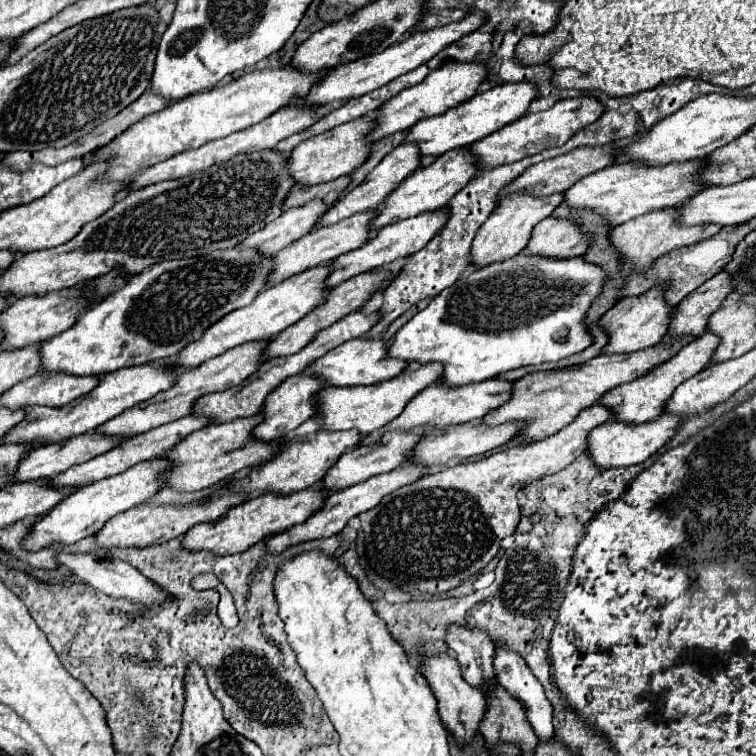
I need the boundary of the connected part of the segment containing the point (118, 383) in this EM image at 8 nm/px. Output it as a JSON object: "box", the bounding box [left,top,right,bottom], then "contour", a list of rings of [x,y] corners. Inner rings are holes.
{"box":[3,362,175,446],"contour":[[[157,362],[115,370],[113,374],[105,374],[99,380],[97,388],[93,388],[89,394],[81,396],[67,406],[61,406],[61,408],[33,406],[33,408],[29,408],[25,418],[17,426],[13,426],[13,430],[9,430],[5,434],[3,444],[27,444],[27,446],[45,444],[47,446],[47,444],[55,444],[61,440],[69,440],[69,438],[87,434],[87,432],[95,430],[99,424],[121,414],[123,410],[149,400],[151,396],[155,396],[161,390],[167,390],[169,386],[173,386],[173,382],[175,382],[173,372],[157,366]]]}

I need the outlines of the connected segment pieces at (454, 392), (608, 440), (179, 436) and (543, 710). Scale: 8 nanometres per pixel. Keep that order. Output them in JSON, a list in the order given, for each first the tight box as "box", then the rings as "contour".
[{"box":[359,380,511,446],"contour":[[[483,380],[483,382],[475,382],[475,384],[467,384],[467,386],[457,386],[457,388],[449,388],[445,384],[427,386],[425,390],[421,390],[421,394],[417,394],[409,402],[409,406],[405,406],[405,410],[401,412],[401,416],[397,416],[393,422],[389,422],[381,430],[375,430],[375,432],[363,436],[359,444],[361,446],[369,446],[373,442],[379,442],[381,436],[385,432],[391,432],[391,430],[457,426],[457,424],[481,420],[489,410],[493,410],[493,408],[501,406],[505,400],[509,400],[509,394],[511,394],[511,386],[509,384],[511,382],[507,382],[507,380]]]},{"box":[587,416,681,470],"contour":[[[659,416],[653,422],[647,424],[623,424],[623,422],[609,422],[601,424],[591,430],[587,436],[587,456],[593,460],[593,464],[599,470],[609,470],[609,468],[621,468],[621,466],[635,466],[645,462],[649,456],[653,456],[665,442],[669,442],[679,426],[681,418],[677,416]]]},{"box":[49,416,209,488],"contour":[[[185,416],[185,418],[179,418],[175,422],[169,422],[169,424],[163,424],[163,426],[157,426],[149,432],[143,432],[143,434],[137,434],[133,438],[127,438],[123,442],[119,442],[113,450],[105,452],[105,454],[99,454],[83,464],[75,464],[73,468],[57,474],[55,478],[49,480],[49,484],[53,488],[79,488],[79,486],[85,486],[85,484],[93,484],[97,480],[103,480],[103,478],[109,478],[109,476],[115,476],[115,474],[121,474],[123,470],[135,466],[137,462],[143,462],[143,460],[153,460],[161,454],[165,454],[169,450],[169,446],[177,444],[179,440],[183,440],[187,434],[207,426],[209,420],[207,418],[195,418],[195,416]]]},{"box":[493,648,555,742],"contour":[[[497,648],[495,650],[495,658],[493,658],[493,666],[497,670],[497,682],[513,696],[521,702],[521,706],[525,708],[525,716],[529,718],[529,724],[533,726],[539,742],[549,742],[553,736],[555,736],[555,730],[553,730],[553,716],[551,716],[551,702],[547,700],[545,692],[543,692],[543,686],[539,684],[539,680],[533,676],[533,672],[529,670],[529,666],[525,664],[525,660],[521,660],[519,654],[513,654],[509,650],[501,650]]]}]

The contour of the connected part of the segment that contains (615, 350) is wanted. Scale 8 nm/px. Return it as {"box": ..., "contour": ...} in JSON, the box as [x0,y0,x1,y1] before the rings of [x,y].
{"box":[599,286,673,354],"contour":[[[663,286],[649,290],[641,296],[623,298],[623,302],[617,302],[609,312],[605,312],[599,320],[599,326],[609,336],[609,342],[603,346],[601,354],[631,354],[637,350],[651,348],[661,342],[661,338],[667,334],[667,324],[673,308],[665,304],[663,300]]]}

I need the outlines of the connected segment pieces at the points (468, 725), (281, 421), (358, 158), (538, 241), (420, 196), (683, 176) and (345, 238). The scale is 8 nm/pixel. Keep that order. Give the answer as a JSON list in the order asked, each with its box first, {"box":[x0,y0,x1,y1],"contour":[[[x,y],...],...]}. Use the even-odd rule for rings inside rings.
[{"box":[425,654,485,746],"contour":[[[449,654],[427,658],[425,660],[425,678],[439,700],[439,716],[445,722],[445,726],[449,728],[449,732],[453,734],[457,746],[465,746],[465,742],[473,742],[479,732],[481,718],[485,718],[485,696],[481,694],[481,690],[469,686],[463,680],[457,660],[451,658]]]},{"box":[253,374,325,442],"contour":[[[297,374],[297,376],[289,376],[287,380],[283,380],[267,398],[265,404],[261,408],[263,414],[263,422],[259,422],[253,428],[253,438],[261,440],[261,442],[275,442],[285,438],[291,430],[295,430],[299,424],[303,424],[305,420],[309,420],[315,412],[313,412],[313,394],[319,392],[321,388],[325,388],[325,384],[317,378],[313,378],[311,374]]]},{"box":[287,118,373,186],"contour":[[[357,118],[347,124],[341,124],[333,130],[327,130],[325,134],[313,136],[293,148],[293,152],[287,158],[287,172],[295,180],[297,186],[313,186],[319,182],[329,182],[339,176],[347,176],[351,170],[361,166],[365,158],[369,156],[369,144],[365,142],[365,134],[373,128],[373,120],[369,118]]]},{"box":[523,218,589,258],"contour":[[[545,218],[533,228],[523,254],[547,258],[577,258],[585,252],[587,242],[589,238],[583,236],[573,222]]]},{"box":[369,148,475,232],"contour":[[[457,148],[457,150],[449,150],[447,154],[439,156],[431,166],[427,168],[419,168],[415,170],[411,176],[407,176],[381,204],[381,208],[377,210],[377,216],[371,220],[369,230],[377,232],[379,228],[411,218],[415,214],[423,214],[423,212],[431,212],[431,210],[441,210],[451,198],[453,194],[457,194],[471,178],[475,176],[475,166],[473,166],[473,156],[469,154],[467,148]]]},{"box":[563,160,701,226],"contour":[[[699,160],[689,162],[677,162],[677,164],[665,164],[665,166],[641,166],[641,164],[613,164],[605,170],[593,172],[579,182],[575,182],[569,190],[563,192],[563,204],[567,204],[569,210],[591,210],[607,220],[607,224],[619,226],[627,220],[639,218],[641,214],[649,214],[653,210],[665,210],[679,206],[689,194],[695,194],[701,190],[701,182],[693,178],[697,168],[701,166]]]},{"box":[267,212,375,286],"contour":[[[375,212],[353,214],[353,216],[349,216],[349,218],[345,218],[337,224],[315,228],[309,234],[305,234],[305,238],[299,238],[297,242],[293,242],[293,246],[285,246],[285,250],[279,250],[273,256],[273,266],[271,266],[271,272],[269,272],[269,278],[267,278],[267,286],[275,286],[275,284],[283,282],[285,278],[289,278],[293,274],[299,274],[303,270],[309,270],[313,266],[329,264],[329,260],[337,258],[339,254],[345,254],[349,250],[359,248],[363,242],[367,242],[371,238],[371,234],[367,230],[367,224],[369,224],[369,218],[373,218],[373,216],[375,216]]]}]

